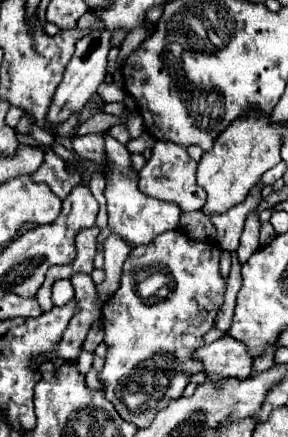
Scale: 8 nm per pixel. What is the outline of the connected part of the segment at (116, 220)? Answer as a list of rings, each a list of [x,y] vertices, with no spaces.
[[[104,134],[104,144],[106,154],[112,160],[112,168],[106,172],[106,190],[104,190],[104,196],[108,200],[108,224],[112,232],[122,236],[132,246],[140,246],[152,242],[160,232],[176,230],[182,210],[172,202],[162,202],[144,196],[138,190],[138,174],[130,168],[130,152],[126,150],[126,146],[120,144],[116,138],[112,138],[110,134]]]

